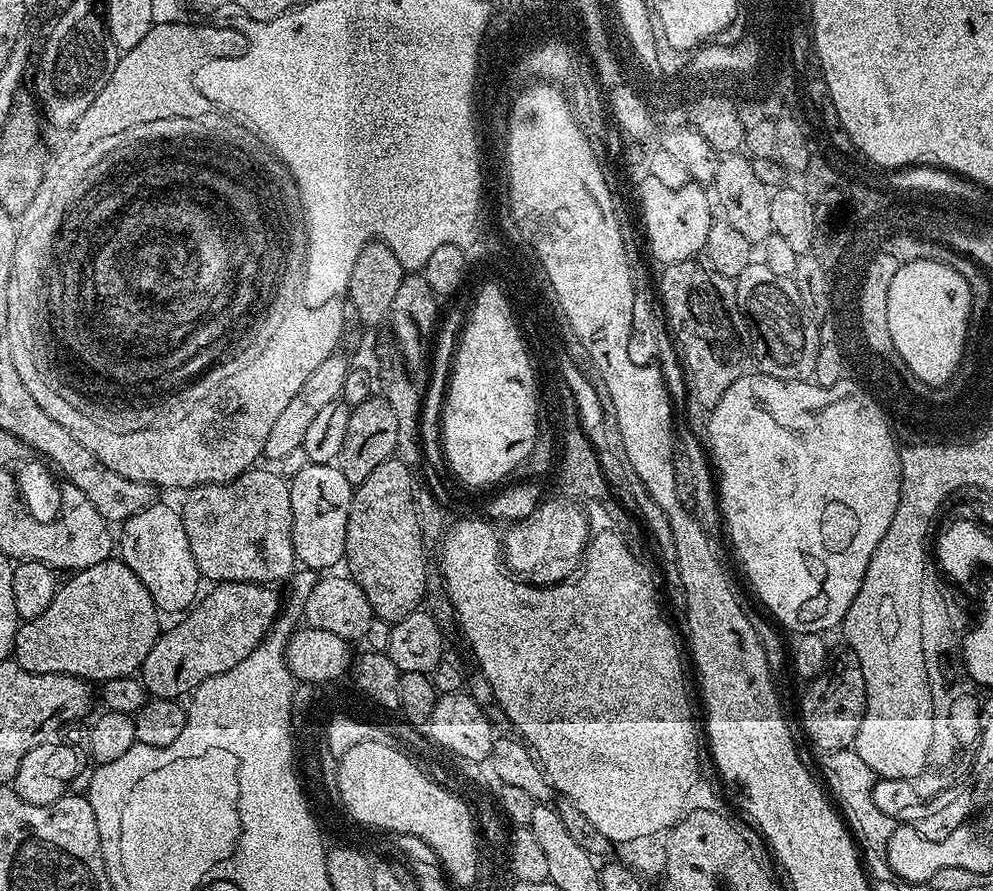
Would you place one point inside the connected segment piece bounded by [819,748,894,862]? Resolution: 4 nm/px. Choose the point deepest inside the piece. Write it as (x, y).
(850, 782)

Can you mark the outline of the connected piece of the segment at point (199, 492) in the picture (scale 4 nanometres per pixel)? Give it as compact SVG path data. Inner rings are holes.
M253 467L225 484L199 484L185 495L188 497L184 500L182 515L186 538L190 538L194 562L205 581L276 586L279 585L279 580L287 581L297 571L298 561L292 541L289 481L279 471L267 472L260 467Z

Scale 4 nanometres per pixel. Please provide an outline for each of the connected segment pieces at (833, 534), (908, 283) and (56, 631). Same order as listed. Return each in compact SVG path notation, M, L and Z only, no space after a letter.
M752 370L741 375L738 382L734 382L734 386L722 394L718 406L710 409L709 416L712 417L708 420L706 448L718 477L718 508L722 516L724 512L728 536L740 555L740 564L757 598L768 607L767 615L781 629L789 628L793 634L824 634L827 628L835 624L836 627L843 625L844 616L850 610L850 602L854 602L862 586L862 578L866 578L866 566L870 566L870 558L874 550L878 550L882 534L890 530L890 522L894 522L896 510L896 452L888 452L888 436L880 436L882 428L876 420L872 420L872 404L856 404L850 398L842 398L830 390L824 390L815 382L779 380L765 376L759 370Z
M933 258L912 259L909 264L902 265L890 282L886 313L890 322L890 335L894 338L894 346L902 361L910 368L921 382L931 386L947 385L960 369L961 360L969 343L969 321L973 319L974 309L970 286L956 276L956 272L948 272L948 268L940 268Z
M119 558L98 562L98 566L71 573L65 580L68 581L65 584L63 581L57 587L54 602L46 606L46 611L38 614L38 618L23 621L16 629L16 664L22 666L22 670L30 670L34 674L76 676L79 680L89 682L103 682L123 676L135 677L143 669L146 654L150 654L162 631L162 616L154 598L150 598L150 590L142 586L134 570L130 570L130 566L126 566Z

